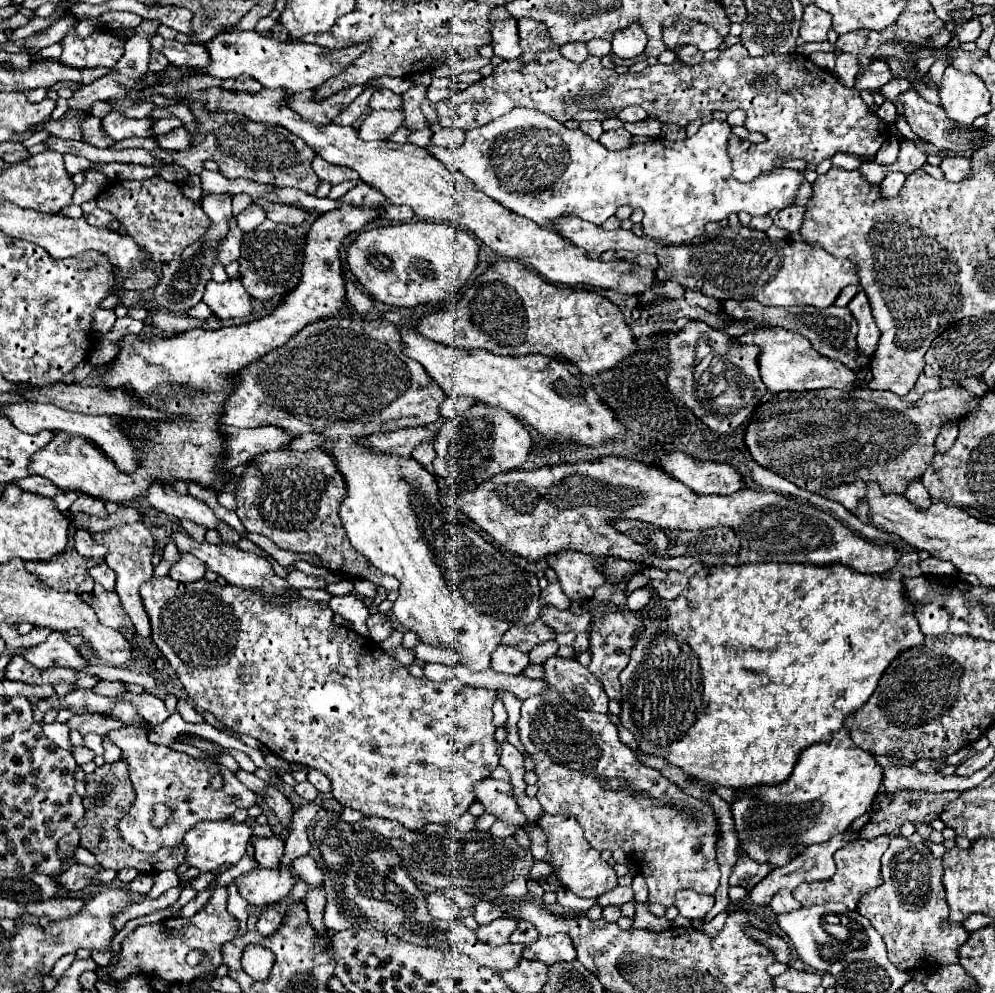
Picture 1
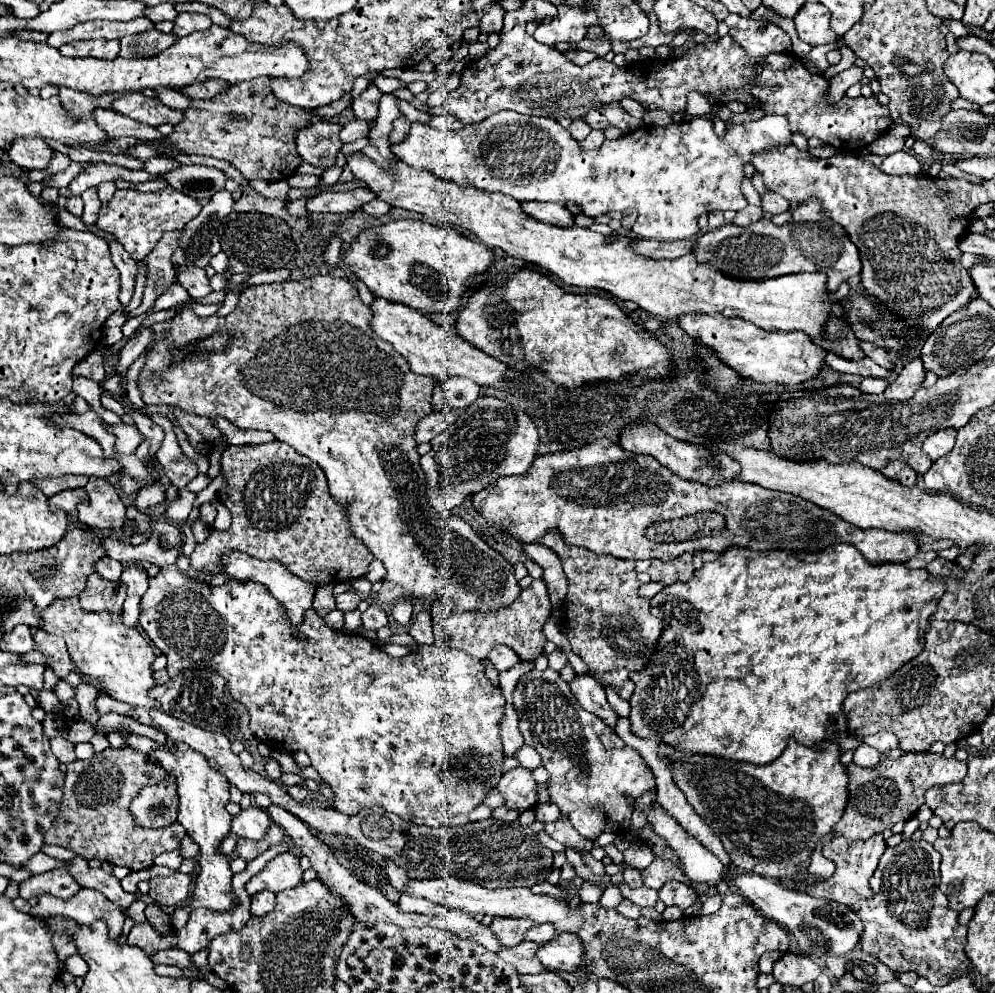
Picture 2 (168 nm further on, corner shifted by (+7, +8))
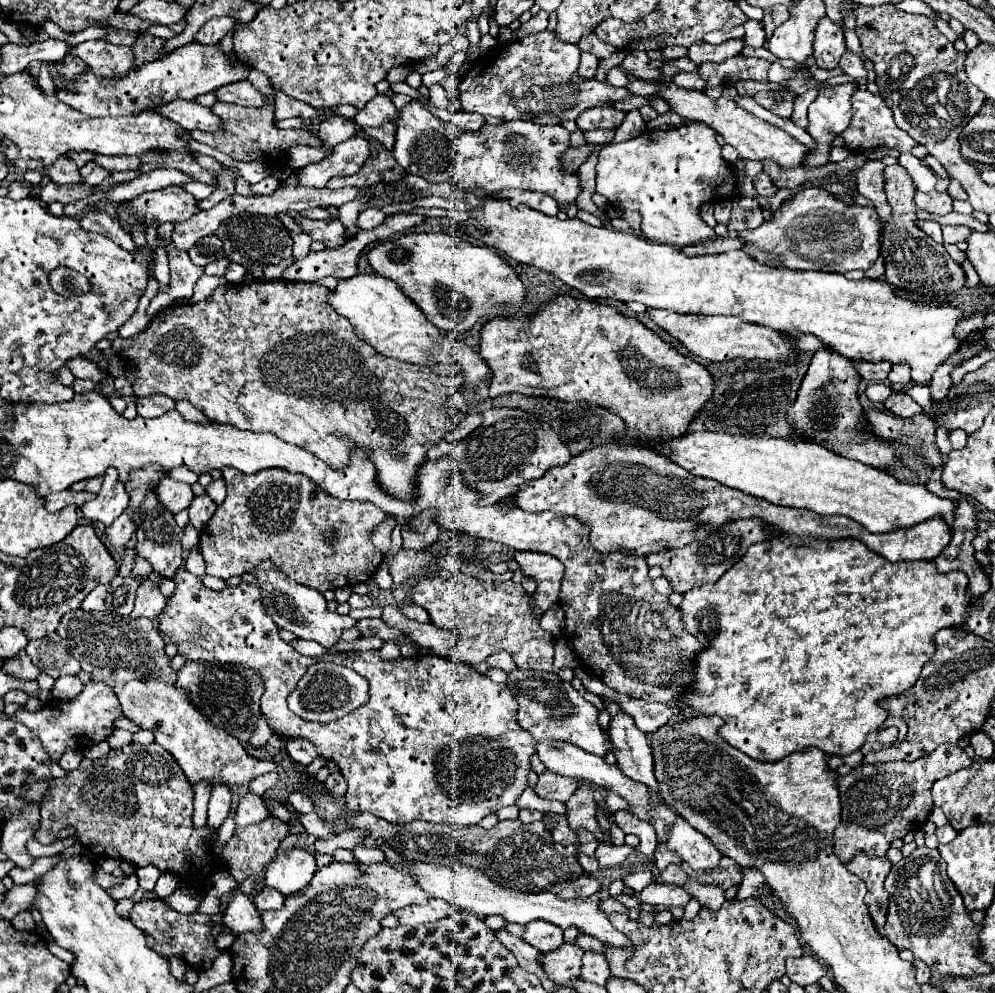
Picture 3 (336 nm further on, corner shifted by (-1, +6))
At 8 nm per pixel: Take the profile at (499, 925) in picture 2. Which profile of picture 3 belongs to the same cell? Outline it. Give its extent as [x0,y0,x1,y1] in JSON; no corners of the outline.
[521,920,563,952]

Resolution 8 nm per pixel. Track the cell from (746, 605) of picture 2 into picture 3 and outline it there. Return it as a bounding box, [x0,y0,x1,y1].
[667,536,969,762]

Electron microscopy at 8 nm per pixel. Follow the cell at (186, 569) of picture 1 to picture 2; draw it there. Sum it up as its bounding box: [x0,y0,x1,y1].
[141,518,183,568]

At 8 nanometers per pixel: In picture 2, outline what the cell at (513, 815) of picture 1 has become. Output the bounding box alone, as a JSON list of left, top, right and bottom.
[497,768,539,812]

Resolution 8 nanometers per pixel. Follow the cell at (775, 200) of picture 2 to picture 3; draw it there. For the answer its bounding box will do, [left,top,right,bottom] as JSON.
[753,172,779,198]

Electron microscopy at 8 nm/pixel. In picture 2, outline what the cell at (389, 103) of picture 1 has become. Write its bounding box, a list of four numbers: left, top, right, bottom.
[351,84,383,120]

